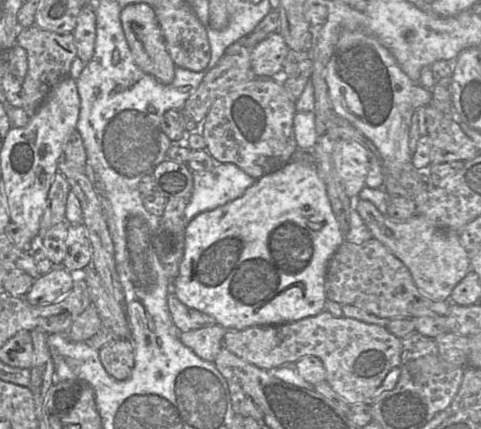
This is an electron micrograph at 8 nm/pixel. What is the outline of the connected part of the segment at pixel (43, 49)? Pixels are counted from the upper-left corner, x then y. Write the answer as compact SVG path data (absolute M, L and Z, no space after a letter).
M36 25L23 28L16 44L27 53L28 69L23 80L22 109L32 117L43 104L51 90L64 78L69 77L73 60L77 57L77 48L72 33L56 34L43 30Z

